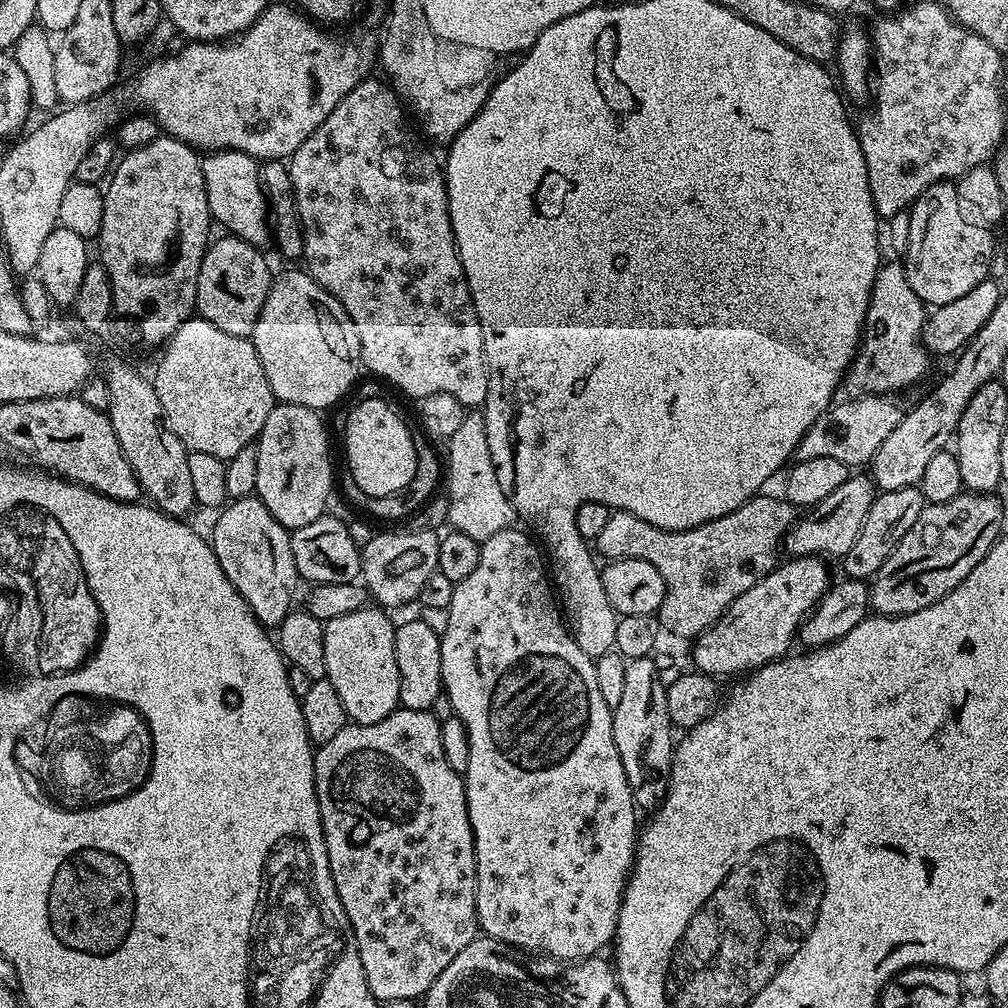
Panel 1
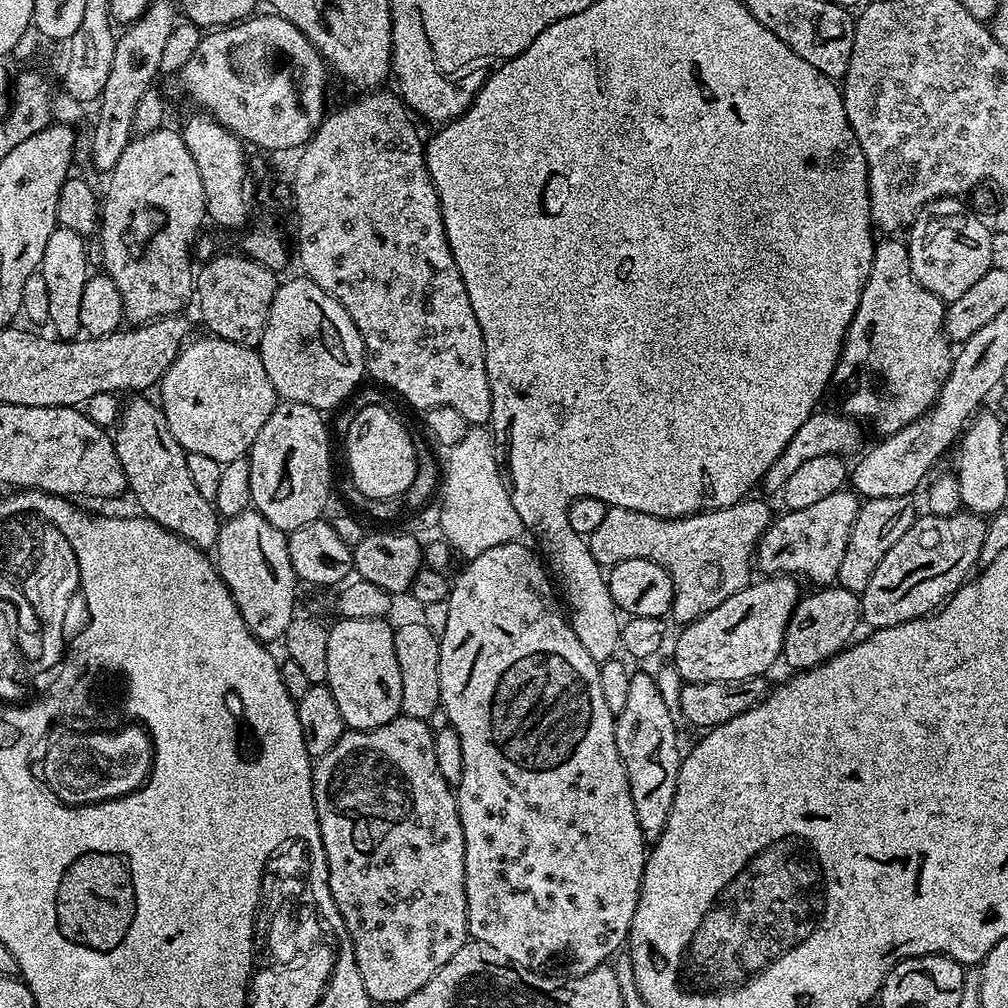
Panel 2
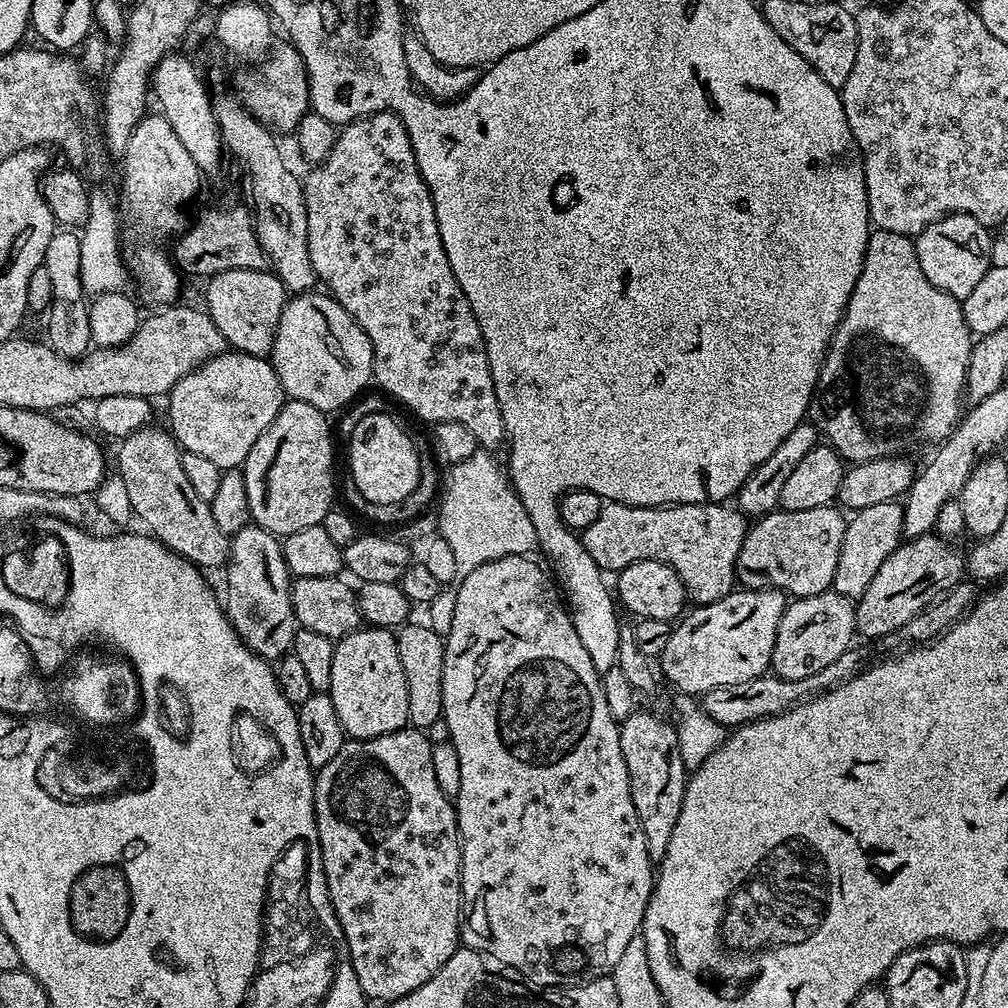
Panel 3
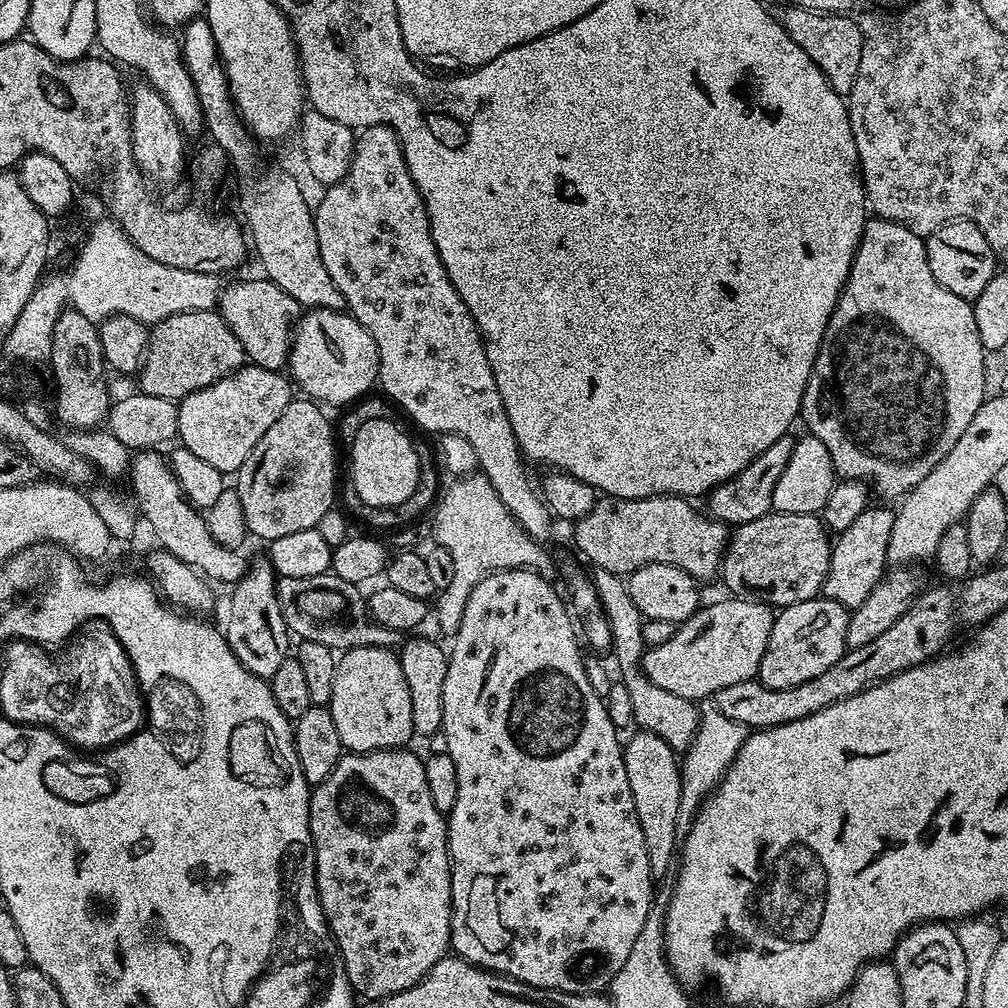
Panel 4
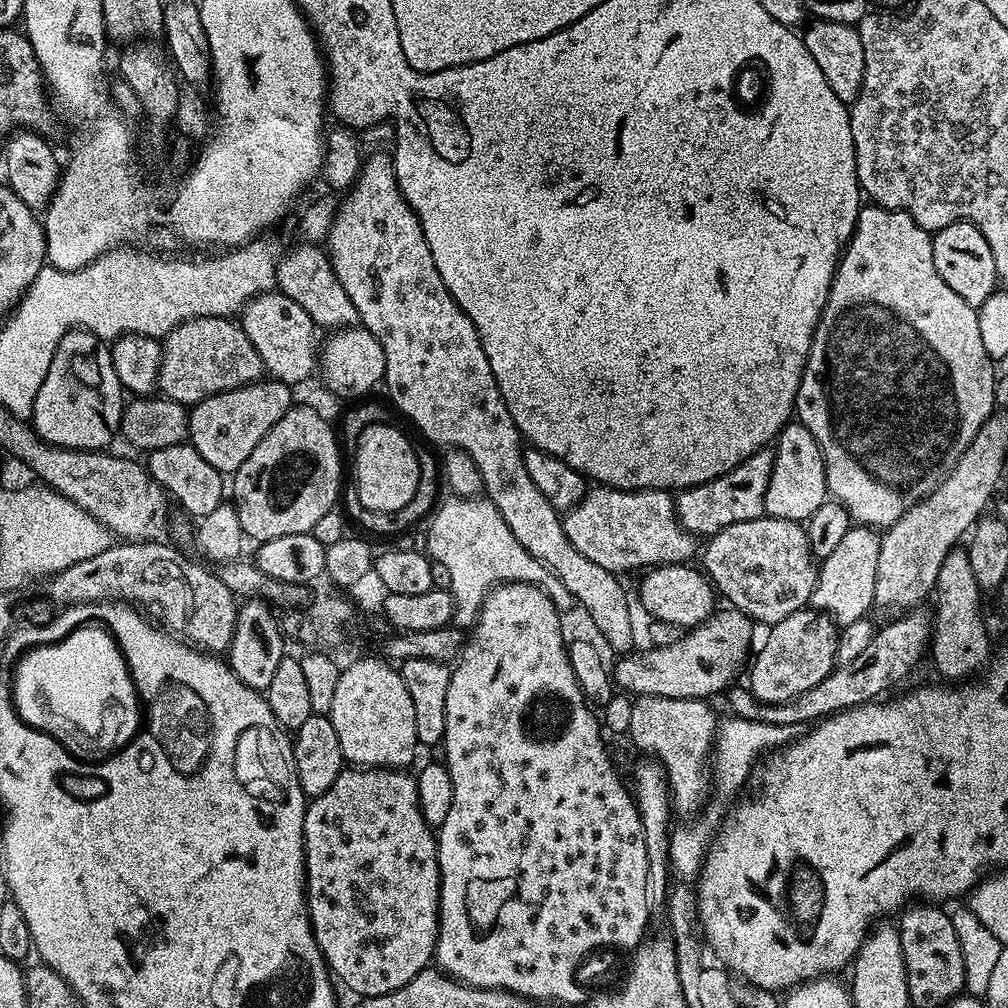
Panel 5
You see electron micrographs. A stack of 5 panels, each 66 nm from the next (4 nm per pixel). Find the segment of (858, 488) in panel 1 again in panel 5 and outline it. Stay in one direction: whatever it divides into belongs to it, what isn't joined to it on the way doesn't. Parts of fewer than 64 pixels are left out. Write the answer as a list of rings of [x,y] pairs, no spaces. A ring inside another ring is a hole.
[[[763,515],[750,522],[734,522],[734,526],[719,528],[715,534],[707,537],[705,544],[708,545],[702,548],[702,568],[713,588],[723,599],[724,596],[728,599],[725,601],[731,607],[745,612],[753,621],[760,623],[761,620],[765,626],[771,626],[782,622],[795,611],[809,607],[816,585],[818,561],[812,554],[808,529],[801,521]]]

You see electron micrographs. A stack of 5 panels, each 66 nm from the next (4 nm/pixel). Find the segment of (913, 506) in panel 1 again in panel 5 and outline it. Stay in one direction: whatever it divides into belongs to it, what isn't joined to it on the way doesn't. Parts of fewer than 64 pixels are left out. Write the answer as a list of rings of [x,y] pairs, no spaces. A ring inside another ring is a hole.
[[[849,526],[846,530],[846,535],[838,541],[836,549],[819,565],[816,573],[814,594],[810,601],[811,607],[819,612],[824,612],[829,619],[840,626],[865,619],[869,615],[868,611],[873,611],[874,608],[880,540],[881,533],[877,529]]]

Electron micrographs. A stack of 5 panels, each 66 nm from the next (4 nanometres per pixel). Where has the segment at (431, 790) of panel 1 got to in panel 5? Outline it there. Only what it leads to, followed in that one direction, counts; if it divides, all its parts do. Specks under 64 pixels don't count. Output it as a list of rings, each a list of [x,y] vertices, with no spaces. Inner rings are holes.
[[[348,766],[340,771],[338,778],[334,778],[334,786],[330,786],[330,790],[326,790],[326,794],[315,797],[304,809],[304,886],[306,889],[306,907],[308,909],[308,923],[312,926],[312,936],[318,942],[320,952],[324,955],[324,961],[328,963],[329,969],[337,981],[341,980],[346,987],[352,992],[357,992],[357,997],[365,996],[381,996],[382,994],[390,994],[394,990],[398,990],[402,986],[406,986],[406,982],[410,982],[417,974],[433,963],[436,955],[436,939],[438,938],[438,930],[440,929],[440,863],[438,862],[438,843],[437,833],[434,831],[433,825],[426,822],[426,818],[422,816],[420,802],[418,800],[418,790],[416,789],[415,775],[409,774],[404,770],[393,770],[390,768],[365,768],[363,766]]]

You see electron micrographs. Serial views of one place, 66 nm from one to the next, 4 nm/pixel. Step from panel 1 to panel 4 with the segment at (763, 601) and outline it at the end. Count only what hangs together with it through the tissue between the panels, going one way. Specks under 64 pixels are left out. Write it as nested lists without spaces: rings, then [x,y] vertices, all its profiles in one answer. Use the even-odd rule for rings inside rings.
[[[755,598],[727,599],[697,608],[689,620],[677,627],[670,642],[645,651],[642,667],[654,686],[662,686],[662,690],[670,690],[678,698],[699,702],[715,697],[718,690],[726,690],[734,682],[746,682],[757,675],[770,642],[773,609]]]

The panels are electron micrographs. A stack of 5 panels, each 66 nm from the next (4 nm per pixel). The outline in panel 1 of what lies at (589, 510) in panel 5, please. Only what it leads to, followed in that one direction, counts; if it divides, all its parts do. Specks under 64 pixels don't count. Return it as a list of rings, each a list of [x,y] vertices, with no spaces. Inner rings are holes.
[[[757,494],[738,506],[738,510],[690,530],[662,530],[658,526],[650,526],[650,522],[642,522],[642,518],[634,518],[634,514],[616,510],[606,522],[602,534],[598,534],[594,548],[608,562],[618,559],[650,562],[650,566],[662,574],[664,583],[664,597],[658,613],[661,629],[665,633],[673,632],[676,636],[695,638],[716,624],[718,618],[722,618],[724,611],[732,605],[734,598],[746,594],[750,586],[757,584],[778,563],[776,555],[781,555],[784,536],[796,523],[798,512],[779,495],[764,495]]]

